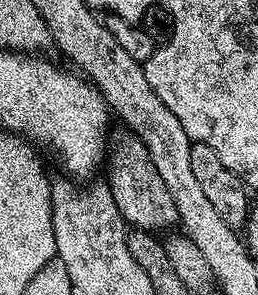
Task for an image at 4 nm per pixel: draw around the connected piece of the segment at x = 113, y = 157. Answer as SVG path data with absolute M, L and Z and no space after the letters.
M121 130L116 140L111 140L106 151L108 176L106 182L114 197L114 205L118 205L118 213L122 213L125 224L151 233L167 232L179 224L178 209L174 209L174 197L170 197L170 189L166 189L162 176L158 173L154 161L150 161L150 153L144 142L131 131Z

